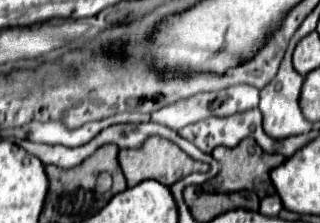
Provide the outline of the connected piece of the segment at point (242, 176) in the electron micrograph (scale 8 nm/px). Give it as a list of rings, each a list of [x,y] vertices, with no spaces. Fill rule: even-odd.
[[[244,139],[234,149],[216,147],[216,151],[212,151],[212,157],[220,163],[220,173],[214,177],[214,181],[210,185],[210,191],[232,193],[232,191],[246,189],[246,191],[256,193],[260,199],[266,197],[266,195],[276,193],[274,187],[272,187],[272,181],[268,177],[268,173],[270,173],[270,169],[274,169],[280,163],[284,163],[284,157],[280,153],[264,153],[254,139]]]

